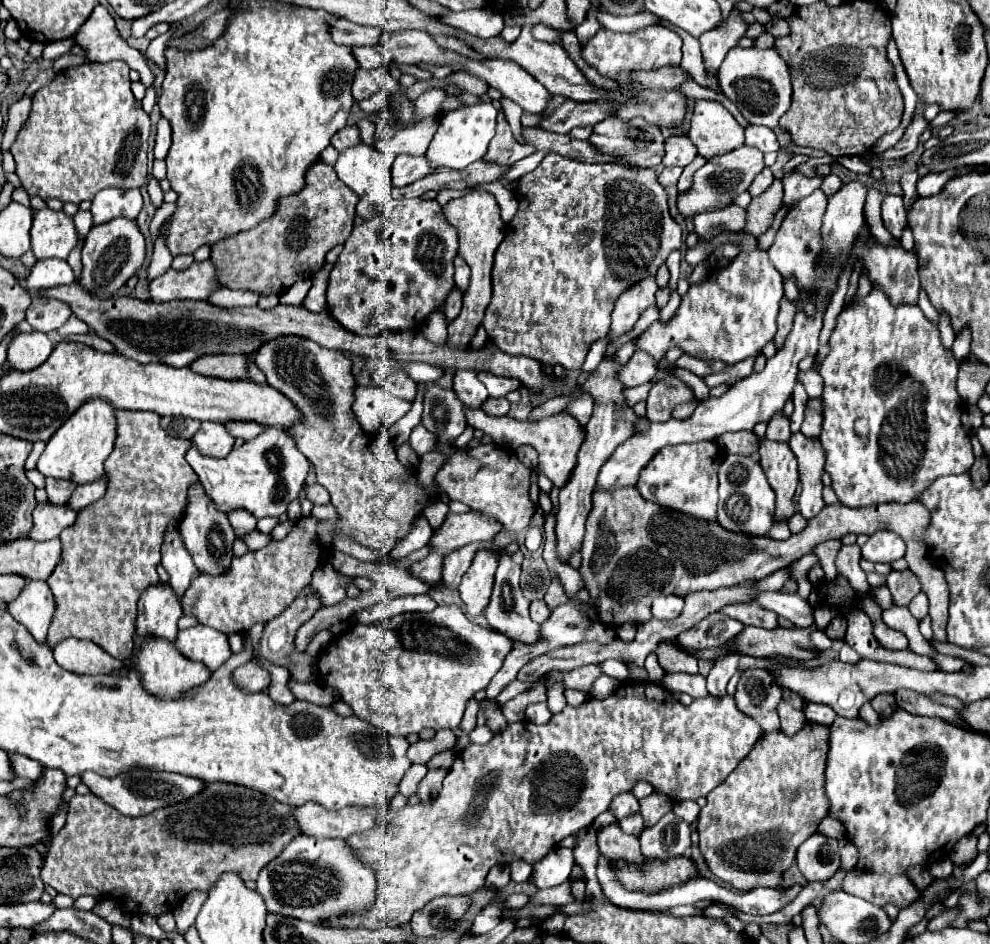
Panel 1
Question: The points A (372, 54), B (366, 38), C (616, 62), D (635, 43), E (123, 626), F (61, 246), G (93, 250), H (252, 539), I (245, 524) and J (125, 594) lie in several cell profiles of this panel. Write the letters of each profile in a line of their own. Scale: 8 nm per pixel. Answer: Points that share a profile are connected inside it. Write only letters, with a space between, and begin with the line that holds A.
A
B
C D
E J
F
G
H
I

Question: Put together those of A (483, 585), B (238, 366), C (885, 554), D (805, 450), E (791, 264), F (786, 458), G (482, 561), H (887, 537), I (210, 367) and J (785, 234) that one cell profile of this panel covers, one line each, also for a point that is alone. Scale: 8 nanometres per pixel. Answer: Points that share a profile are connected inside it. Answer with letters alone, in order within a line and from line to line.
A G
B I
C H
D
E J
F

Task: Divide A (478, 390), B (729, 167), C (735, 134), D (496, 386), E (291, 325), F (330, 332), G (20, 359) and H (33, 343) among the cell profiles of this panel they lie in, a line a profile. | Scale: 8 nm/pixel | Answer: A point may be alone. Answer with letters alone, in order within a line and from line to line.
A
B
C
D
E F
G H

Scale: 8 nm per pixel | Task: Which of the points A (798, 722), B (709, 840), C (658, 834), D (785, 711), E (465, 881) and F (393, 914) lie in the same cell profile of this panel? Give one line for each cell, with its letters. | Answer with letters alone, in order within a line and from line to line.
A D
B
C
E F

